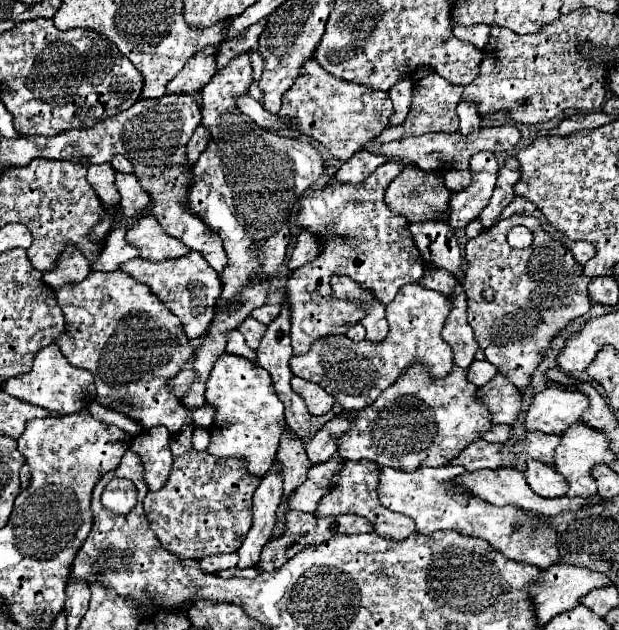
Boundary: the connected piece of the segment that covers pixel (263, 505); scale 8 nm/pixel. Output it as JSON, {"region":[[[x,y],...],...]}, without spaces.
{"region":[[[275,462],[269,472],[261,478],[259,488],[255,490],[253,496],[253,526],[247,532],[241,548],[237,550],[239,554],[239,568],[251,568],[259,562],[259,554],[263,546],[267,544],[273,524],[275,524],[275,510],[279,508],[283,494],[283,478],[281,478],[281,468]]]}

